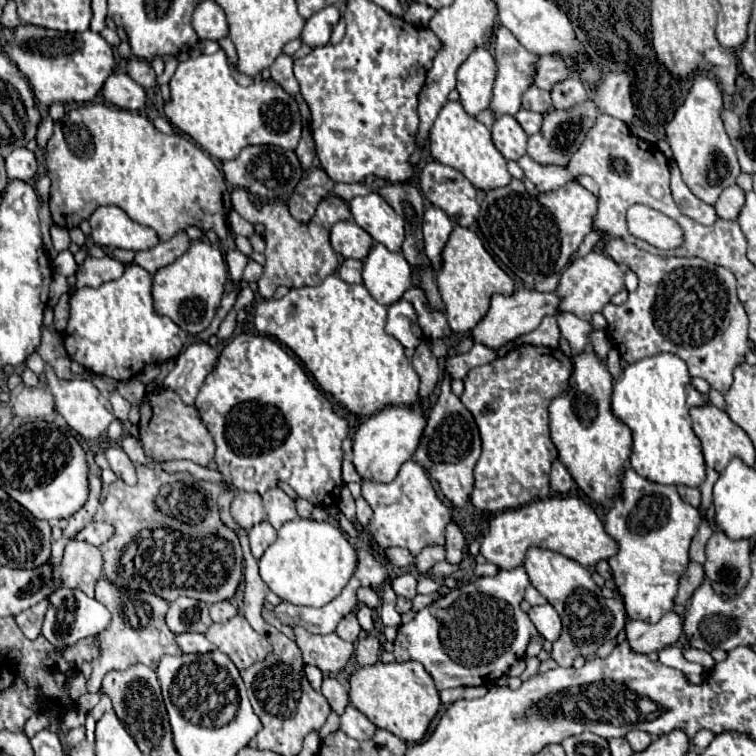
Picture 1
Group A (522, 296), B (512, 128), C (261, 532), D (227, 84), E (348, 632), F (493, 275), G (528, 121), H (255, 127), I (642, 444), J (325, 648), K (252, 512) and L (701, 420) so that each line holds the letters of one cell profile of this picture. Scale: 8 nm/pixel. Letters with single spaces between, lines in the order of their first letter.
A
B
C
D H
E
F
G
I
J
K
L

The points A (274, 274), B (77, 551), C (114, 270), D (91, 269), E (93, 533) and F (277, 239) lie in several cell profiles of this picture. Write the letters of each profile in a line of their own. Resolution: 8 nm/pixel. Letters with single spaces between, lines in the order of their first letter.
A F
B
C D
E

